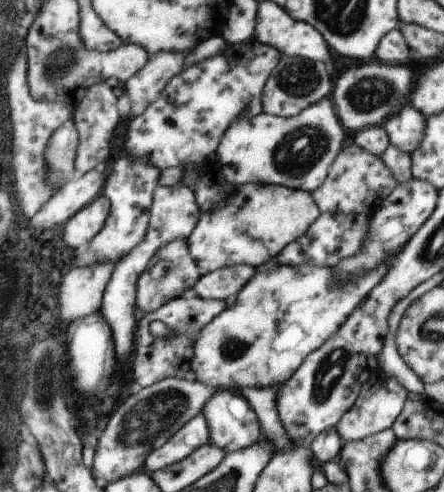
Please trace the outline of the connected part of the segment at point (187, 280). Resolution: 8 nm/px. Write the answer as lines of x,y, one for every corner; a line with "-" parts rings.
176,238
176,240
168,242
166,246
156,250
152,260
148,260
146,270
138,278
138,284
136,284
136,314
140,316
140,314
154,312
160,306
168,304
170,300
180,298
182,292
188,290
188,288
194,288
200,278
202,278
202,274
198,274
198,264
190,256
188,240

